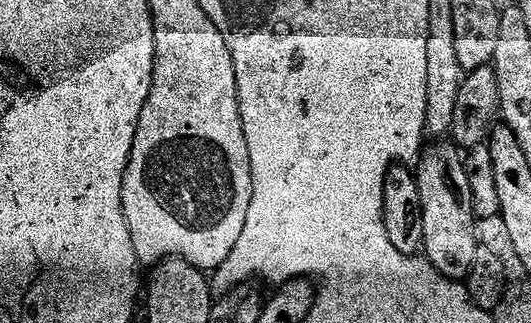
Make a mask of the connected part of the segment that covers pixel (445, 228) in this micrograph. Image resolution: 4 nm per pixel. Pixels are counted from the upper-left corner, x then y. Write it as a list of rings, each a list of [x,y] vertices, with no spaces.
[[[450,143],[436,145],[421,156],[416,169],[423,215],[423,252],[427,261],[442,277],[465,280],[475,263],[477,249],[475,225],[465,164],[459,150]]]

